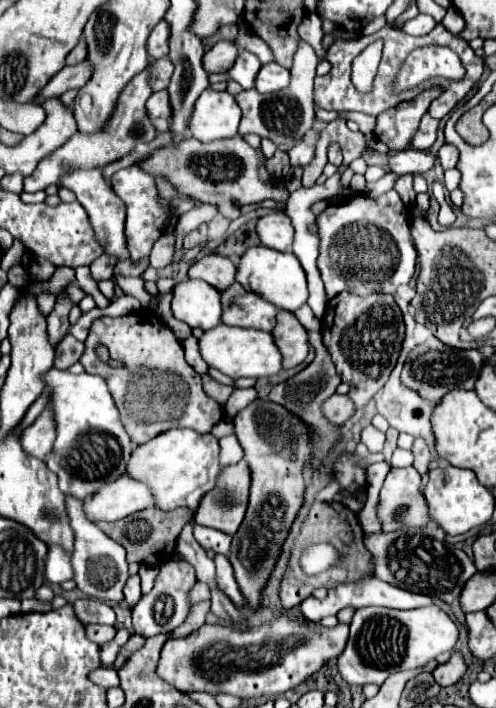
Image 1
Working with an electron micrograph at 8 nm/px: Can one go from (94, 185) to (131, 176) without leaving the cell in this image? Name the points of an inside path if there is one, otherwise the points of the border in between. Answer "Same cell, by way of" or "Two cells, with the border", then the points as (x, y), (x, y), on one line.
Two cells, with the border (109, 182), (114, 193), (126, 204), (125, 234), (126, 247), (127, 252), (130, 252), (130, 259)

